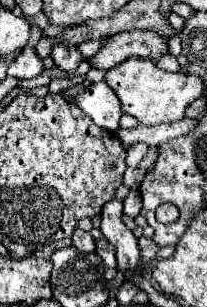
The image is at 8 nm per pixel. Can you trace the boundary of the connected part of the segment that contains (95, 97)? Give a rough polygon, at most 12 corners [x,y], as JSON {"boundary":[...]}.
{"boundary":[[107,82],[73,100],[101,128],[117,132],[123,112]]}

